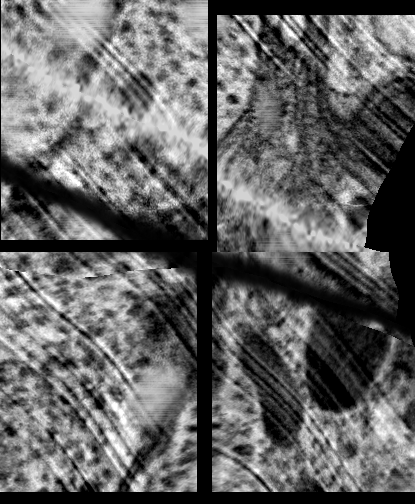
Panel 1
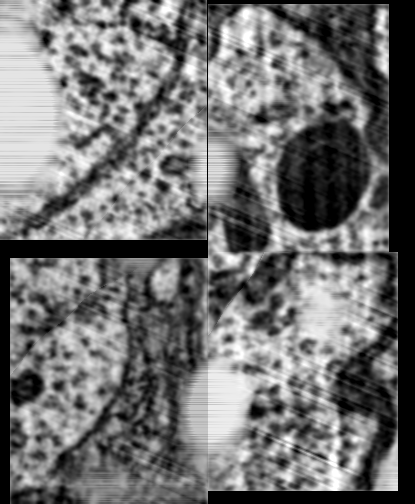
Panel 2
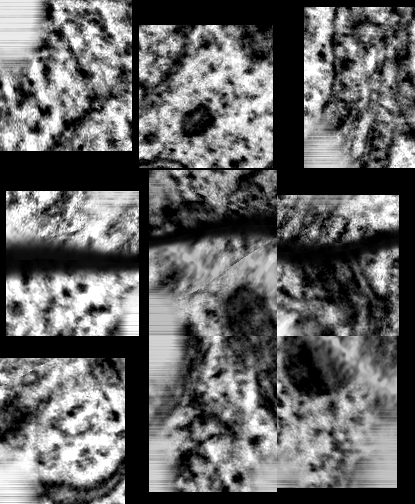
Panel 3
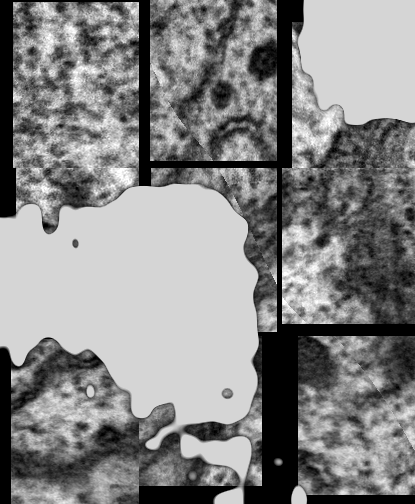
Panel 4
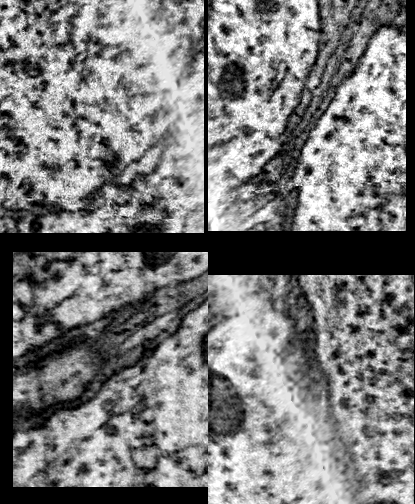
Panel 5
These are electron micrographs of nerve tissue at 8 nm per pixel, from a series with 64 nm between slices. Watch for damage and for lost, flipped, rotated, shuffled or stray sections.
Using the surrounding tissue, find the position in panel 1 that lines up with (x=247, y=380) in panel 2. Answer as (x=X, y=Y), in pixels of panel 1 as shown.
(x=34, y=335)

